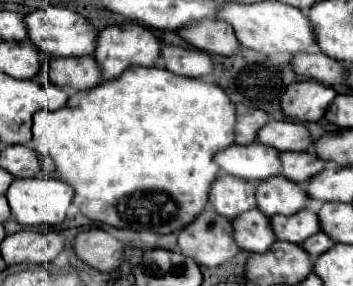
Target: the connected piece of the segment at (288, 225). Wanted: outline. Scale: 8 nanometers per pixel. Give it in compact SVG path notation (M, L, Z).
M300 211L298 215L290 215L290 217L274 215L270 221L280 241L290 241L298 245L304 243L308 237L322 231L318 215L312 211Z

